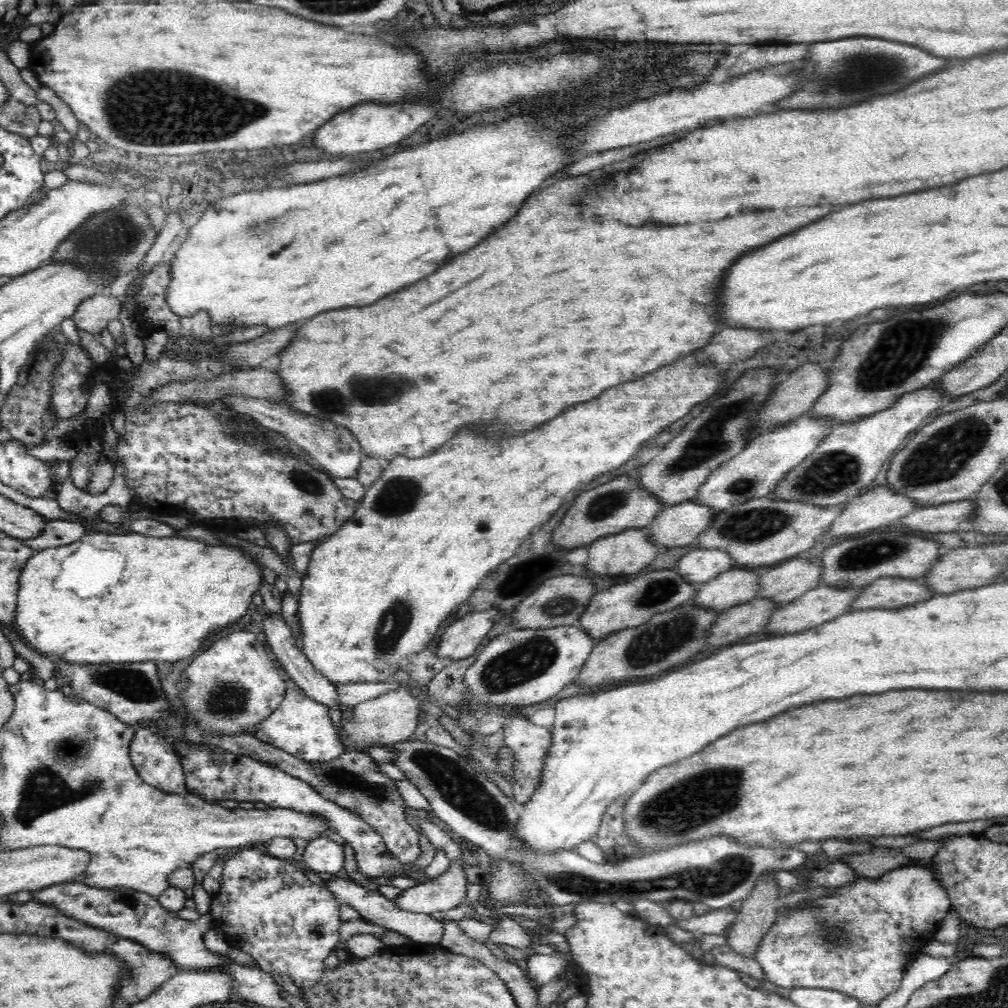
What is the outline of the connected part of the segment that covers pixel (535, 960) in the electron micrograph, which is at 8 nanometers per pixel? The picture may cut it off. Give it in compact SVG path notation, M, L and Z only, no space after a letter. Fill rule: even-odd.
M570 952L556 955L535 954L528 957L523 964L527 978L538 990L544 984L555 980L561 972L572 967Z

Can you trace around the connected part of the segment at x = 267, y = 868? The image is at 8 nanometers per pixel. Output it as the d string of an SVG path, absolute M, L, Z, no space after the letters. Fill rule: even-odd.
M256 846L244 847L233 852L223 864L219 890L211 896L209 913L215 929L222 932L230 944L250 954L258 967L267 974L292 978L300 989L314 988L324 976L324 959L340 946L338 927L341 923L340 902L326 889L311 882L304 872L298 870L293 860L276 858L262 853Z

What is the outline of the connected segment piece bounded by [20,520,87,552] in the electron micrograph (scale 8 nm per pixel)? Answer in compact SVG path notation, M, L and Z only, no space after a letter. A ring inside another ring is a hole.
M46 520L44 532L34 536L32 540L20 540L35 552L40 549L55 548L77 543L87 534L86 525L80 522L68 522L64 520Z

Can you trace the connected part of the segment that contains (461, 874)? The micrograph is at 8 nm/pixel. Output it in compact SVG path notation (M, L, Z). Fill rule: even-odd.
M449 861L448 864L448 869L441 875L400 890L400 896L392 901L400 909L427 915L454 908L465 902L469 882L464 865L458 861Z

